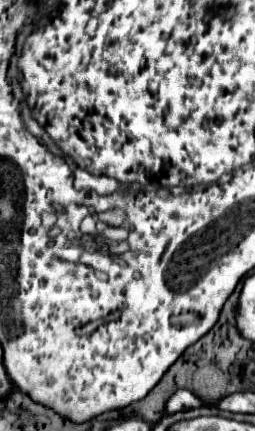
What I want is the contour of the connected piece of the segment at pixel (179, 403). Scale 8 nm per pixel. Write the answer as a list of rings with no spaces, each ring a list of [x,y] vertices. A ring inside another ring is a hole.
[[[186,389],[186,391],[176,391],[176,395],[172,395],[172,399],[168,399],[166,411],[168,411],[168,415],[172,415],[182,409],[192,409],[192,407],[202,407],[202,405],[206,405],[206,403],[202,399],[198,399],[192,391]]]

